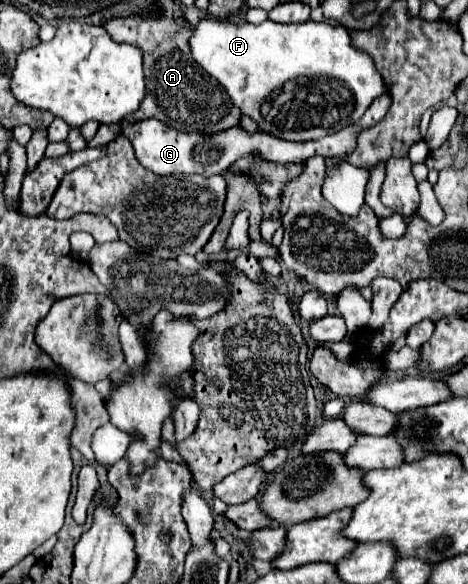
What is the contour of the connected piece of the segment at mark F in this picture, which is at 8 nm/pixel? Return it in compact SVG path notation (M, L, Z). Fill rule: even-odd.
M205 17L199 21L199 27L195 27L189 45L193 59L209 75L219 79L233 103L253 121L257 121L259 129L287 141L311 141L337 133L345 125L357 123L367 111L367 107L373 103L373 99L387 91L383 77L375 69L373 59L367 53L355 49L351 45L349 31L337 23L307 21L299 25L283 25L265 21L261 25L233 25L227 19ZM285 81L299 81L301 87L283 89Z

